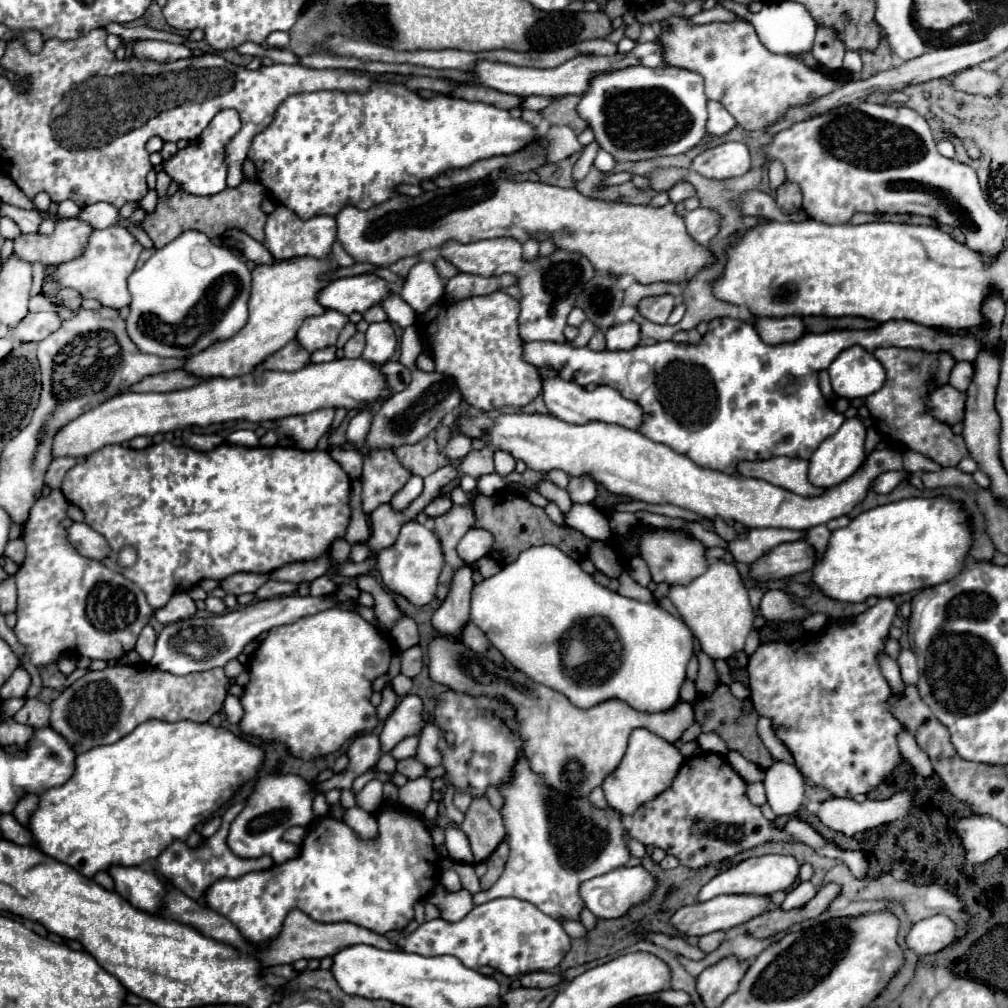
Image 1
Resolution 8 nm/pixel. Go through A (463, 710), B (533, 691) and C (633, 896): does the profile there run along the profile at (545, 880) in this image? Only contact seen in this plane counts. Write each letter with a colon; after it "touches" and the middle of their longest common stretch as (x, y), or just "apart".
A: touches (511, 768)
B: touches (546, 779)
C: touches (594, 877)

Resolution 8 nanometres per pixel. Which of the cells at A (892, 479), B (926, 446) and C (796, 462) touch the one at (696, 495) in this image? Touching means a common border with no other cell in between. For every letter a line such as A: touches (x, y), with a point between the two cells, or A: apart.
A: touches (884, 472)
B: touches (895, 446)
C: touches (779, 486)

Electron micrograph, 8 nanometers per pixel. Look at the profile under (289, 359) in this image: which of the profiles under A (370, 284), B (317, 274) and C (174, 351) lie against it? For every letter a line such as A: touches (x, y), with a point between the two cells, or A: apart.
A: apart
B: touches (274, 351)
C: apart

